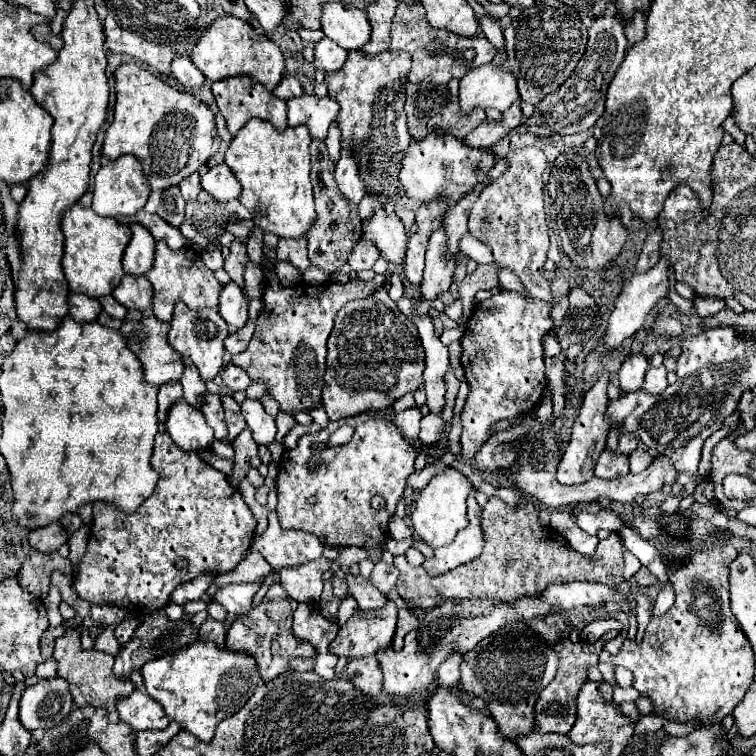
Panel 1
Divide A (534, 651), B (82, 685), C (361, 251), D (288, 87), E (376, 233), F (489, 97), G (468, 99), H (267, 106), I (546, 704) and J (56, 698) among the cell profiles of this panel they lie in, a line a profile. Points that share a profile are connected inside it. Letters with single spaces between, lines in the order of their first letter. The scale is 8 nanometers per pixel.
A
B
C
D
E
F G
H
I
J

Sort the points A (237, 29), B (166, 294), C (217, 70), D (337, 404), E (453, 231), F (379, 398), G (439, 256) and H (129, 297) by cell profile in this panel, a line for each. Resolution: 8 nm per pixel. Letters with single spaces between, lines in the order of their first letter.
A C
B
D F
E
G
H

